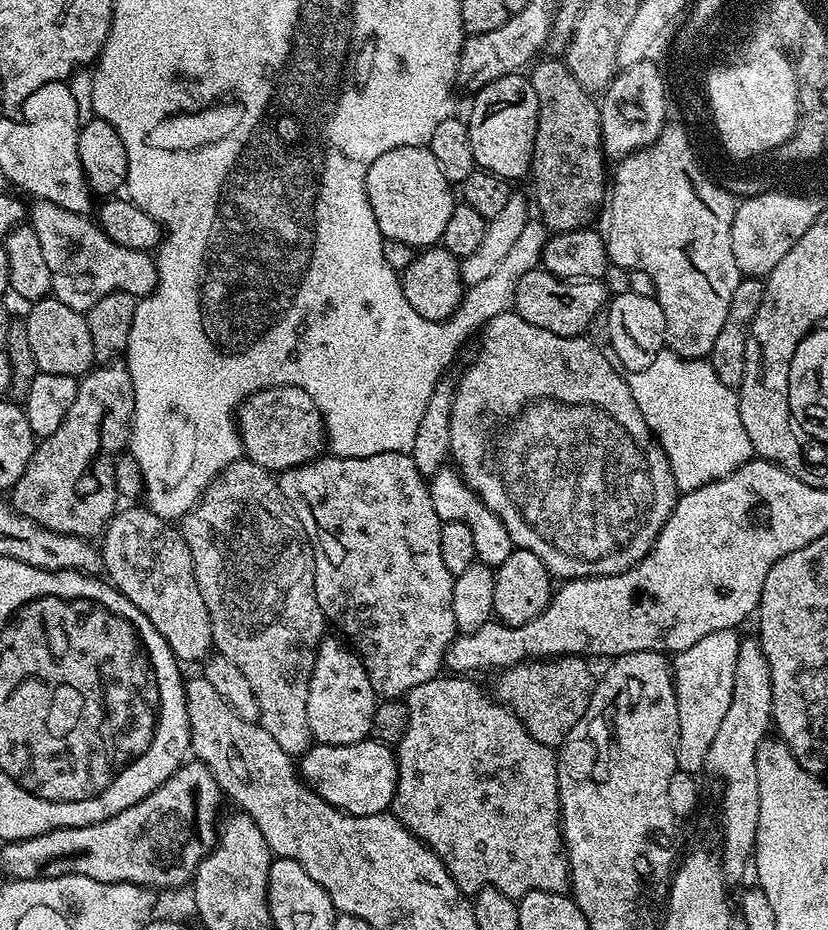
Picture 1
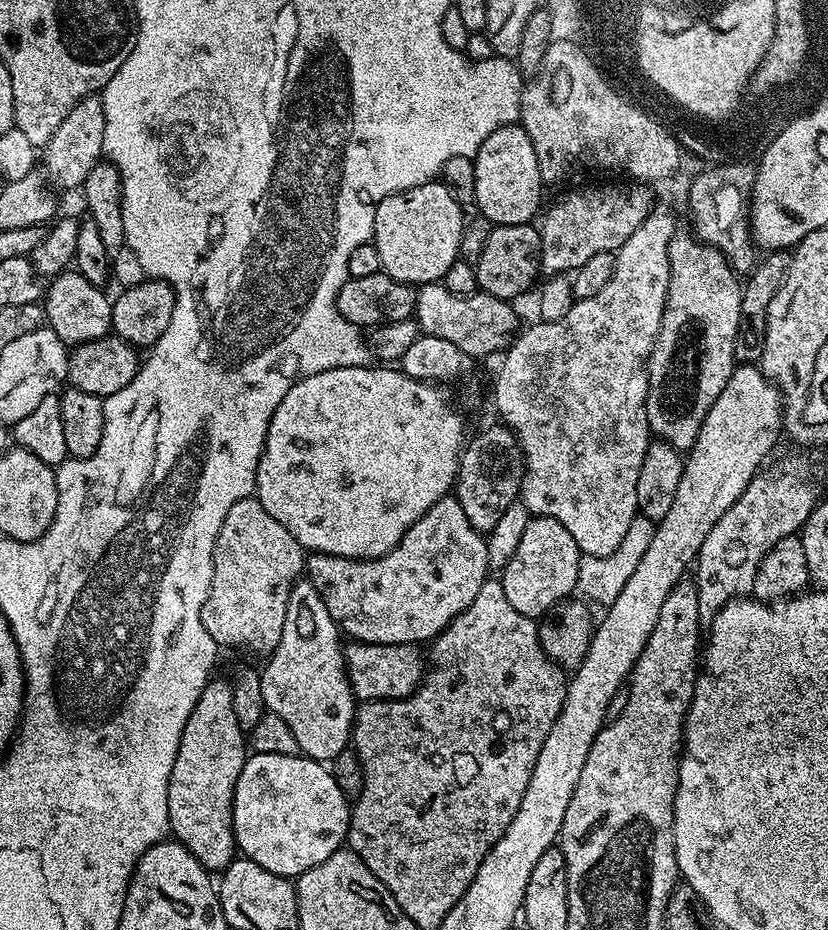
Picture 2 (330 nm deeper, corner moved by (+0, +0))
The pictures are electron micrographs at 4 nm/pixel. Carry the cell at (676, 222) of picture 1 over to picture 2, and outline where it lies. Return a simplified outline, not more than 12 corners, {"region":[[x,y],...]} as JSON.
{"region":[[677,235],[648,360],[657,441],[694,446],[738,364],[742,280]]}

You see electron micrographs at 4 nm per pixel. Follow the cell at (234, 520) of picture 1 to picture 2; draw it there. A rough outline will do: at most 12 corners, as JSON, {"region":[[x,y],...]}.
{"region":[[259,500],[230,506],[200,615],[272,653],[305,549]]}

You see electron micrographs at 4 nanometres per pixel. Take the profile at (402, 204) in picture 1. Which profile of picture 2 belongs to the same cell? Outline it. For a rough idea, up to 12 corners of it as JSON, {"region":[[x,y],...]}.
{"region":[[444,183],[375,201],[382,271],[443,281],[466,216]]}

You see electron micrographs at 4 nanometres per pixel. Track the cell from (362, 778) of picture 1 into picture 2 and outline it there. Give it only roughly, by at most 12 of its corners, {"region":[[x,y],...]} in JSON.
{"region":[[303,754],[249,755],[239,855],[295,878],[341,851],[349,797]]}

